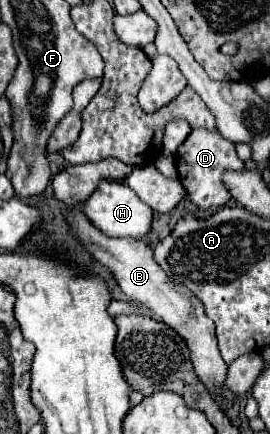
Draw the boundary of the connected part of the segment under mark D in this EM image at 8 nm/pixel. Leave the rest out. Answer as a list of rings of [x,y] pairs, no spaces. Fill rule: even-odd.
[[[203,128],[191,130],[187,140],[183,142],[183,146],[179,146],[179,150],[175,154],[175,164],[177,164],[179,180],[187,188],[189,198],[197,208],[211,208],[213,200],[215,200],[215,208],[225,206],[231,200],[231,194],[225,188],[221,176],[227,168],[241,170],[245,166],[243,160],[239,160],[233,142],[225,140],[219,132],[211,132],[211,130],[203,130]]]

